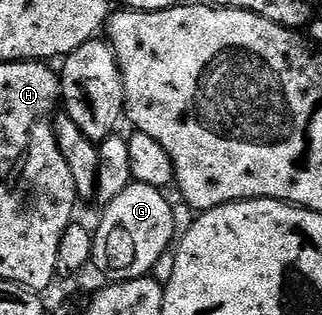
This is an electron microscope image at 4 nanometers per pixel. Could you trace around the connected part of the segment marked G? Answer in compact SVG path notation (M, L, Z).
M131 182L113 201L102 208L103 216L99 219L99 228L94 228L95 257L94 263L98 269L107 275L108 280L122 281L125 279L140 279L142 275L150 275L159 258L167 252L176 238L175 222L171 212L171 199L160 188Z

